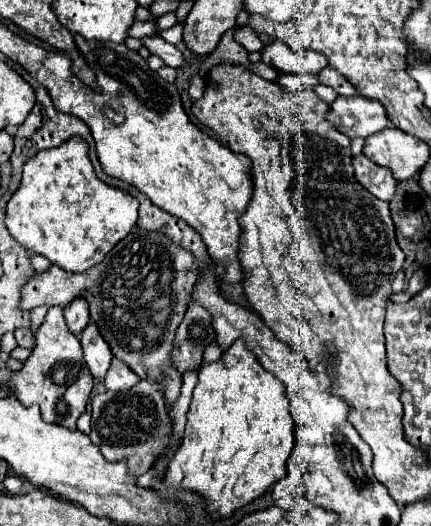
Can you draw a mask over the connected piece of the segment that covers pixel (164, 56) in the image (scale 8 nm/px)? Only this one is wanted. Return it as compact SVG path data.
M161 36L146 37L142 41L150 53L159 56L166 65L178 69L186 64L184 55Z

